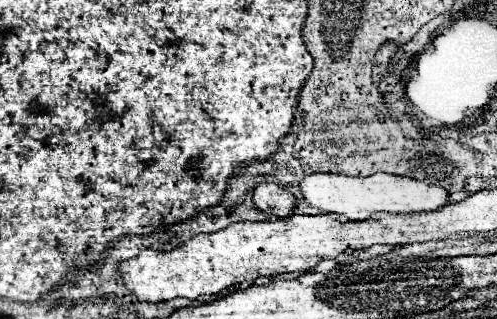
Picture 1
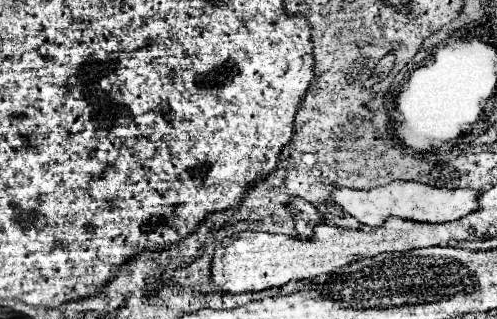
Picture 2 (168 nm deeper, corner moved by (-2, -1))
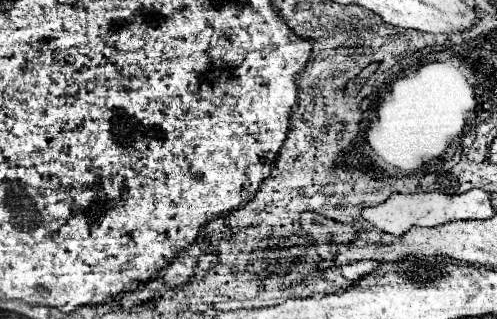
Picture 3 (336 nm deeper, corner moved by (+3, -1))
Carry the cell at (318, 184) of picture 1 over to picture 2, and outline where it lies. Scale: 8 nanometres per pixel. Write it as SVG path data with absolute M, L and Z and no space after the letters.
M393 181L389 185L381 185L371 191L355 191L347 187L333 191L335 203L341 205L343 211L353 215L357 221L369 227L381 227L387 221L387 217L425 221L425 223L457 221L479 209L477 197L479 193L475 189L441 189L415 181Z

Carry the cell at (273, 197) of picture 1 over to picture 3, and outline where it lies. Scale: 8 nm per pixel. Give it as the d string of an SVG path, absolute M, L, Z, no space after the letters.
M304 211L300 215L300 225L318 243L350 243L356 239L354 227L336 223L314 211Z

